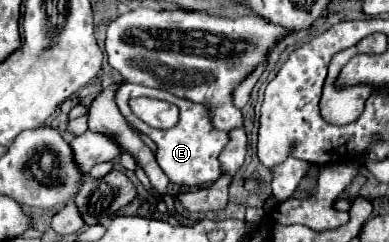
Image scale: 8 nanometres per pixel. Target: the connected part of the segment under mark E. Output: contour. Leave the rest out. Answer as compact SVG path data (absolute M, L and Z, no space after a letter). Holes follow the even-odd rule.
M127 82L117 92L117 106L119 106L121 114L125 116L127 121L137 128L141 134L149 136L157 144L157 154L155 154L157 164L161 166L161 170L167 174L167 178L173 184L179 184L179 186L201 186L201 184L215 182L221 176L221 168L219 168L217 156L219 156L221 148L227 142L227 134L225 132L217 132L211 126L211 118L205 112L205 106L193 104L189 100L181 100L181 98L169 94L167 90L143 88L143 86L137 86L137 84L127 84ZM135 96L149 96L149 98L157 98L157 100L165 100L165 102L175 104L179 108L179 112L181 112L177 126L169 128L169 130L157 130L157 128L151 128L151 126L143 124L143 121L132 113L129 106L129 100L135 98Z

